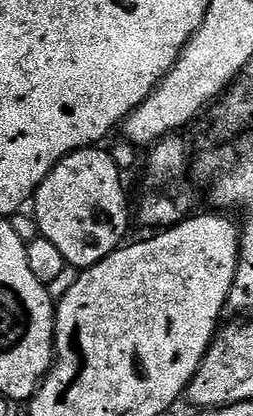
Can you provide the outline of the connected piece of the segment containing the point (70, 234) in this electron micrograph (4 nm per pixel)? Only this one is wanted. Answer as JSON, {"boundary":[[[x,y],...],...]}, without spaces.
{"boundary":[[[89,147],[67,153],[52,168],[47,179],[36,188],[34,216],[40,228],[40,236],[50,239],[50,243],[54,243],[58,251],[62,251],[71,268],[81,271],[88,269],[125,244],[127,237],[124,236],[128,233],[130,205],[128,209],[128,197],[124,194],[124,181],[120,177],[123,177],[122,170],[114,163],[112,154],[107,148]]]}

